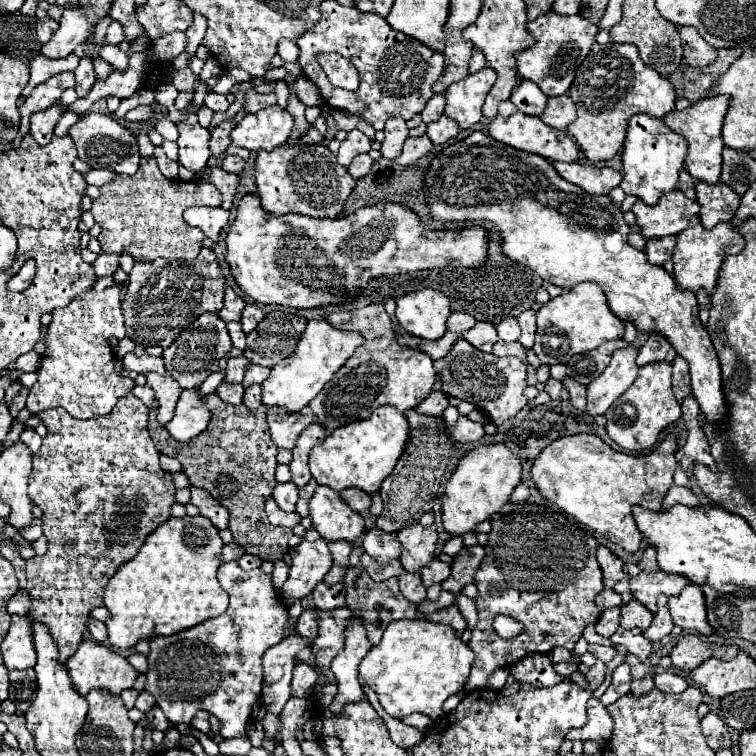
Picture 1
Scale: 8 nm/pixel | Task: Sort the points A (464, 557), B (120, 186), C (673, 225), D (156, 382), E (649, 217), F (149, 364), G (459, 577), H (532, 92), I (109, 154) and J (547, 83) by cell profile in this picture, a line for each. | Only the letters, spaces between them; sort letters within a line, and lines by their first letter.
A G
B
C E
D
F
H
I
J

